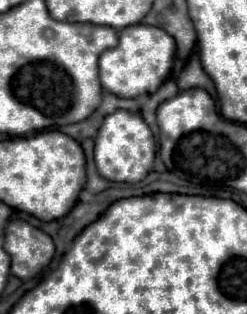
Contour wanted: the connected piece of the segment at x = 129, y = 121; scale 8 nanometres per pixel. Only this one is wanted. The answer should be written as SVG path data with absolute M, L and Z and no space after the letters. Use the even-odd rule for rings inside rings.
M116 110L110 116L106 116L104 124L96 134L96 150L94 150L94 160L100 176L114 182L136 184L144 180L146 174L152 170L154 156L156 156L154 136L138 112Z

